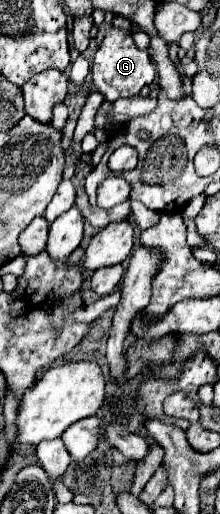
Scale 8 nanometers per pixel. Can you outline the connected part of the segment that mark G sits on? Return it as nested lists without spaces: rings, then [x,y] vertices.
[[[111,26],[103,38],[103,44],[99,46],[99,50],[95,54],[95,60],[91,64],[91,74],[93,74],[95,88],[103,94],[103,98],[107,102],[115,102],[119,98],[131,98],[131,96],[139,94],[141,88],[149,86],[157,76],[157,68],[151,62],[149,54],[135,46],[131,32]]]

